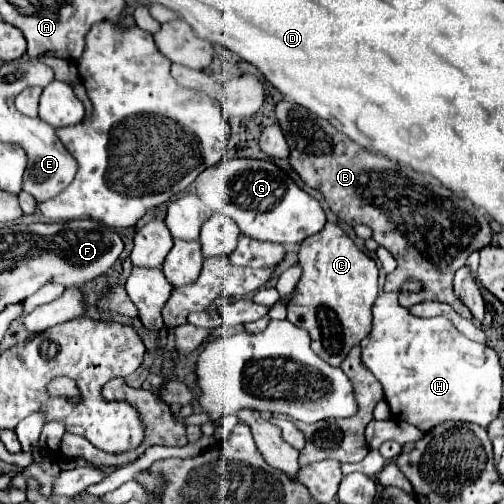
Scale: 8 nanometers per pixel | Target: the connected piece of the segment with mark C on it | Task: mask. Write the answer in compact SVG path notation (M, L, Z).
M326 223L320 233L312 235L312 237L306 237L306 239L302 241L300 251L298 251L298 265L302 267L302 277L300 277L300 281L298 281L298 285L296 285L294 297L292 297L290 303L288 303L288 321L294 323L296 327L302 327L302 329L308 331L308 335L310 335L310 339L312 339L312 351L314 351L318 357L322 357L322 361L330 363L332 367L340 367L342 359L348 355L348 351L352 349L352 345L360 343L360 341L370 333L370 329L372 329L372 305L374 305L374 301L376 301L376 297L378 297L378 265L376 265L376 261L374 261L372 257L368 257L364 251L360 251L360 249L354 245L354 241L352 241L336 223Z

